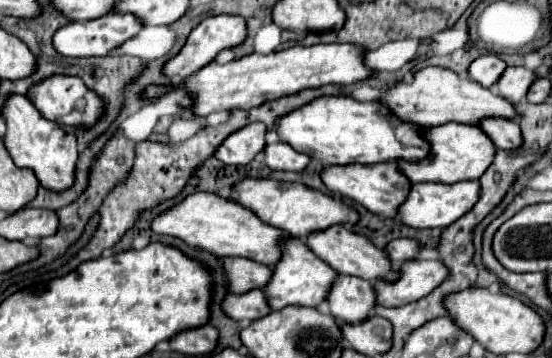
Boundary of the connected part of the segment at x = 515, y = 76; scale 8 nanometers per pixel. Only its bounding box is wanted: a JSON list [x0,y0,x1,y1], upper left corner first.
[493,66,535,104]

